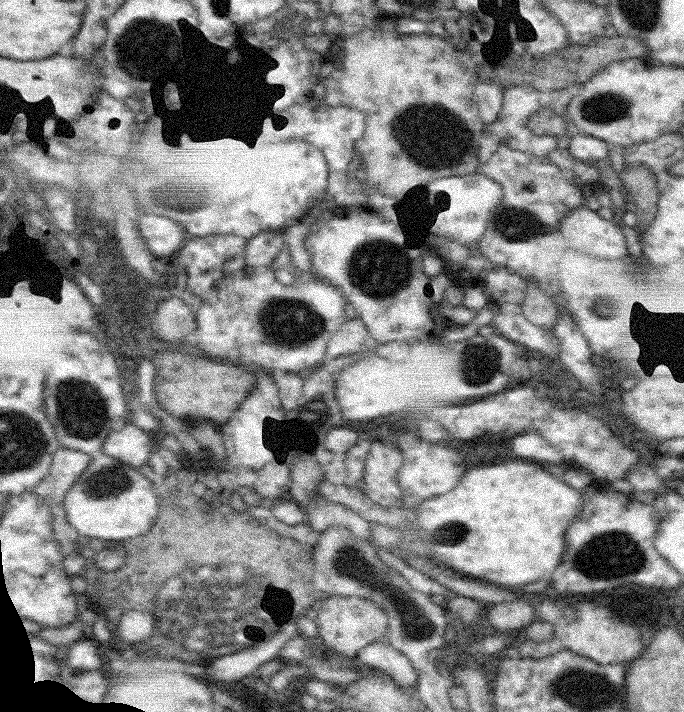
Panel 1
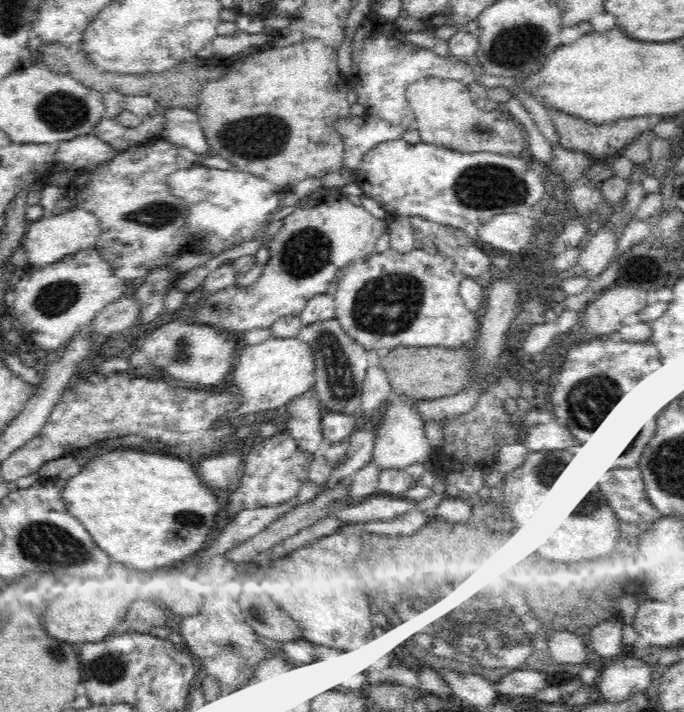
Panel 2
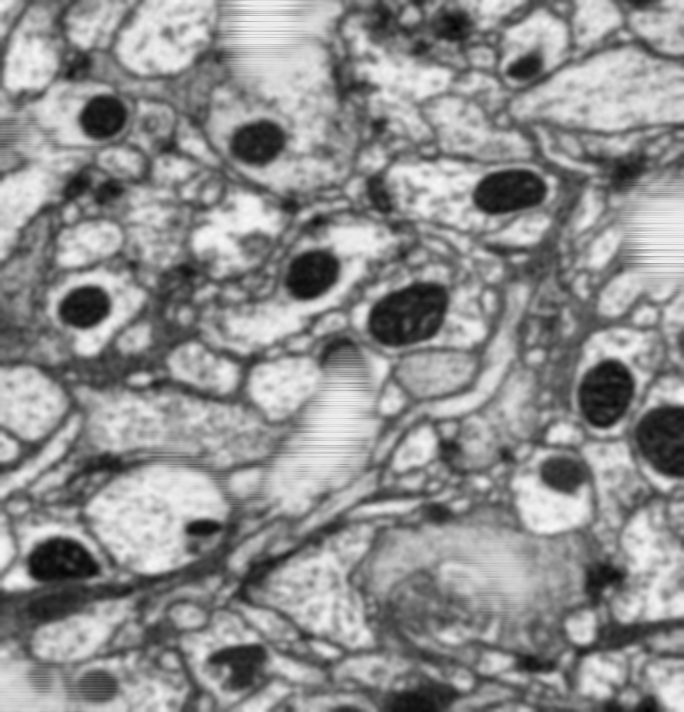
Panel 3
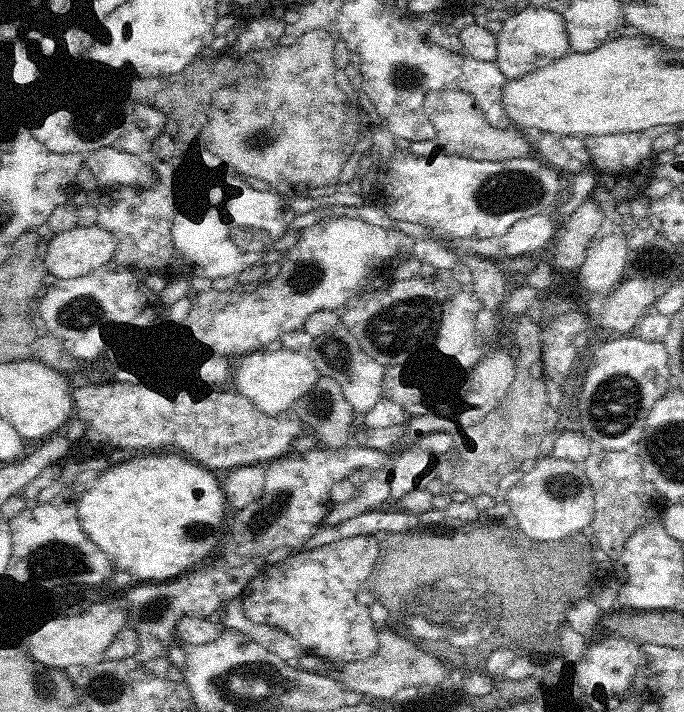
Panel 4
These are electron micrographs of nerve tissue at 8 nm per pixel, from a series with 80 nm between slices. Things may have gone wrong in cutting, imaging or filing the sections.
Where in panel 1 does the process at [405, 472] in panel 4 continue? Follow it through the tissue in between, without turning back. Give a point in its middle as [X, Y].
[251, 438]

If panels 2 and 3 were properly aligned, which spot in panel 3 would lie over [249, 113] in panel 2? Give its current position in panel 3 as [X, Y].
[248, 114]

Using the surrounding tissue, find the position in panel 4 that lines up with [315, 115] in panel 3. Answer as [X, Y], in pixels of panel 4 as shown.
[317, 109]

